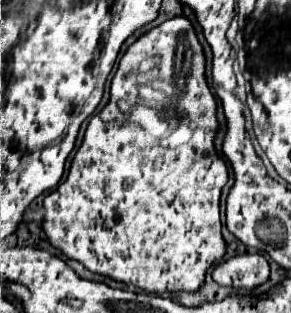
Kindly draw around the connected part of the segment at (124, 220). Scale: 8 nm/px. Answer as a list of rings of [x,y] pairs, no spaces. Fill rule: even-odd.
[[[173,16],[173,18],[169,18],[169,20],[165,20],[165,22],[163,22],[163,24],[159,24],[159,26],[155,26],[155,28],[151,28],[151,30],[149,30],[149,32],[145,32],[145,34],[143,34],[143,36],[141,36],[141,40],[137,40],[137,42],[135,42],[135,44],[131,44],[131,48],[129,48],[129,50],[127,50],[127,54],[125,54],[125,56],[123,56],[123,58],[121,58],[121,62],[119,62],[119,68],[117,68],[117,72],[115,72],[115,76],[113,76],[113,82],[111,82],[111,98],[109,98],[109,102],[107,102],[107,106],[105,106],[105,108],[103,108],[103,110],[101,110],[101,112],[99,112],[99,114],[95,114],[95,116],[93,116],[93,118],[91,118],[91,120],[89,120],[89,124],[87,124],[87,130],[85,130],[85,138],[83,138],[83,142],[81,142],[81,146],[79,146],[79,150],[77,150],[77,152],[75,152],[75,156],[73,156],[73,162],[71,162],[71,168],[69,168],[69,176],[67,176],[67,180],[65,180],[65,182],[63,182],[63,184],[59,184],[59,186],[57,186],[57,188],[55,188],[55,190],[53,190],[53,192],[49,192],[49,194],[47,194],[47,196],[45,196],[45,200],[43,200],[43,210],[45,210],[45,212],[43,212],[43,232],[45,232],[45,234],[46,234],[46,235],[47,235],[47,237],[48,237],[48,239],[49,239],[49,242],[51,242],[51,244],[53,244],[53,246],[55,246],[55,248],[57,248],[57,250],[61,250],[61,252],[63,252],[63,254],[65,254],[65,256],[69,256],[69,258],[75,258],[75,260],[77,260],[77,262],[81,262],[81,264],[83,264],[83,266],[85,266],[85,268],[87,268],[87,270],[91,270],[91,272],[97,272],[97,274],[103,274],[103,276],[109,276],[109,278],[113,278],[113,280],[117,280],[117,282],[125,282],[125,284],[135,284],[135,286],[139,286],[139,288],[141,288],[141,290],[145,290],[145,292],[153,292],[153,294],[163,294],[163,292],[197,292],[197,290],[199,290],[199,288],[201,288],[201,284],[203,284],[203,282],[205,282],[205,274],[207,274],[207,270],[209,270],[209,268],[211,268],[211,266],[213,266],[213,264],[217,264],[217,262],[221,262],[221,260],[223,260],[223,258],[225,258],[225,250],[227,250],[227,244],[225,244],[225,240],[223,240],[223,234],[221,234],[221,216],[219,216],[219,198],[221,198],[221,190],[223,190],[223,186],[225,186],[225,184],[227,184],[227,164],[225,164],[225,160],[223,160],[223,158],[221,158],[221,156],[219,156],[219,154],[217,154],[217,150],[215,150],[215,136],[217,136],[217,132],[219,132],[219,122],[217,122],[217,100],[215,100],[215,96],[213,96],[213,94],[211,94],[211,88],[209,88],[209,84],[207,84],[207,78],[205,78],[205,54],[203,54],[203,48],[201,48],[201,44],[199,44],[199,40],[197,40],[197,32],[195,32],[195,28],[193,28],[193,24],[191,24],[191,20],[189,20],[189,18],[187,18],[187,16]],[[147,56],[159,56],[159,58],[161,58],[161,60],[159,60],[159,64],[157,64],[157,66],[155,66],[155,68],[153,68],[153,74],[151,74],[151,70],[149,70],[149,72],[145,72],[145,74],[147,74],[147,78],[143,78],[143,70],[141,70],[141,62],[143,62],[143,60],[145,60],[145,58],[147,58]],[[155,76],[159,76],[159,78],[161,78],[161,80],[159,80],[159,82],[157,82],[157,84],[153,84],[153,88],[161,88],[161,90],[165,90],[165,96],[167,96],[167,98],[169,98],[169,102],[171,102],[171,97],[173,97],[173,98],[174,98],[174,100],[175,100],[175,101],[176,101],[176,102],[175,102],[175,108],[177,108],[177,110],[179,110],[179,112],[178,112],[178,111],[177,111],[177,112],[176,112],[176,113],[175,113],[175,114],[174,114],[174,117],[180,117],[180,118],[181,118],[181,117],[183,117],[183,119],[184,119],[184,120],[185,120],[185,124],[182,124],[182,125],[185,125],[185,126],[187,126],[187,124],[191,124],[191,126],[196,126],[196,134],[195,134],[195,138],[193,138],[193,140],[191,140],[191,142],[189,142],[189,144],[183,144],[183,146],[179,146],[179,150],[167,150],[167,148],[165,148],[165,152],[163,152],[163,157],[160,157],[160,150],[157,150],[157,152],[156,152],[156,151],[155,151],[155,150],[150,150],[150,151],[149,151],[149,150],[148,150],[148,152],[147,152],[147,150],[146,150],[146,149],[145,149],[145,148],[140,148],[140,147],[141,147],[141,146],[142,146],[142,145],[143,145],[143,141],[144,141],[144,138],[143,138],[143,136],[144,136],[144,132],[143,132],[143,130],[141,130],[141,135],[140,135],[140,128],[133,128],[133,126],[132,126],[132,124],[124,124],[124,118],[125,118],[125,116],[124,116],[124,115],[123,115],[123,114],[122,114],[122,113],[121,113],[121,110],[120,110],[120,109],[119,109],[119,100],[123,100],[123,98],[127,98],[127,99],[128,99],[128,98],[135,98],[135,97],[137,97],[137,96],[138,96],[138,95],[139,95],[139,86],[141,86],[141,84],[147,84],[147,82],[149,82],[149,80],[151,80],[151,78],[155,78]],[[158,159],[162,159],[162,160],[163,160],[163,161],[162,161],[162,164],[159,164],[159,166],[157,166],[157,165],[156,165],[156,164],[155,164],[155,163],[154,163],[154,162],[155,162],[155,161],[156,161],[156,160],[158,160]]]

